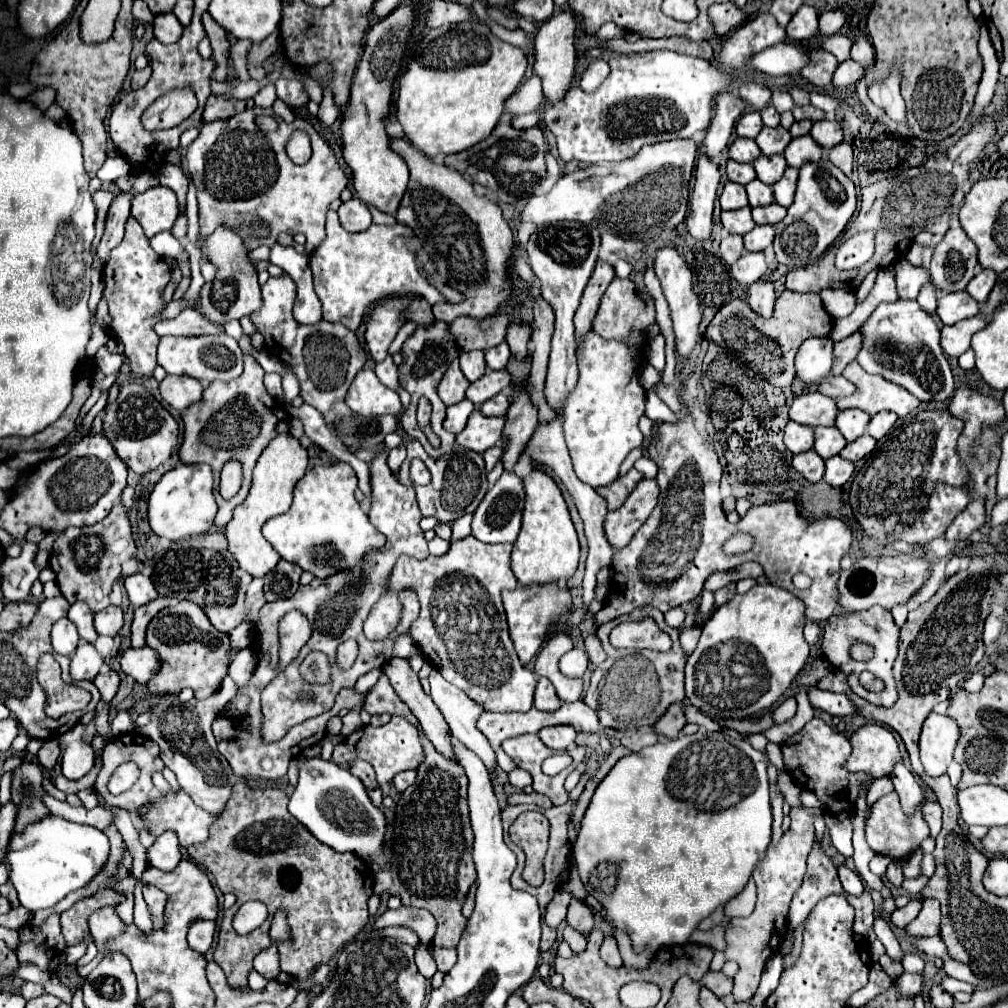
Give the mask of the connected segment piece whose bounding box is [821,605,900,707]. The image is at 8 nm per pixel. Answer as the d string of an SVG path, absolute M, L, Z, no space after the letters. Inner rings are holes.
M873 605L869 610L853 612L852 614L845 613L845 615L831 615L827 619L823 631L825 633L823 633L821 651L823 651L825 659L833 665L833 669L845 673L851 691L855 695L861 695L861 697L881 697L881 701L885 701L885 707L891 707L897 701L897 689L895 689L895 681L893 681L891 667L893 667L893 661L895 661L895 657L898 654L900 631L893 617L891 617L891 611L887 611L881 605ZM853 641L867 641L871 647L875 647L875 657L871 661L867 661L867 663L855 661L849 655L849 647L851 647ZM865 669L871 671L871 673L875 673L879 679L883 679L883 683L885 683L885 689L883 691L875 693L875 691L867 691L867 689L861 687L859 673L865 671Z

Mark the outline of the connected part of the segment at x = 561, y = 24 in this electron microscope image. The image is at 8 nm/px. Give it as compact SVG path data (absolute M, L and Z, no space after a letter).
M571 13L555 15L549 21L545 21L535 39L533 39L533 49L535 49L535 63L533 63L533 75L537 75L543 81L543 93L545 99L551 103L557 103L565 97L569 91L573 79L575 79L575 69L577 69L577 53L575 53L575 21Z

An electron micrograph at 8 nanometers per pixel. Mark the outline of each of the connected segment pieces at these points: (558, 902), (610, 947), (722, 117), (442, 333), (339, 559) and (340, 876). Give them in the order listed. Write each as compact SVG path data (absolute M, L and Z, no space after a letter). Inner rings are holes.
M557 890L552 901L547 905L545 923L556 929L565 920L572 895L563 890Z
M605 937L603 945L601 945L601 959L609 965L609 967L621 967L621 955L617 949L617 941L613 937Z
M721 93L715 105L715 117L703 139L703 149L707 157L715 159L727 147L733 125L741 117L743 109L745 109L745 103L739 97L733 97L731 93Z
M433 319L433 321L427 323L427 325L419 325L419 327L415 329L415 333L405 339L405 343L403 343L403 347L401 347L401 353L403 353L403 363L399 365L399 383L401 383L401 387L403 387L405 391L409 391L409 395L411 395L411 405L409 405L409 409L399 415L401 427L405 429L405 433L407 433L411 439L417 439L417 441L423 445L423 449L425 449L433 459L443 457L443 455L451 453L451 449L453 449L453 445L455 445L455 435L449 433L449 431L445 431L443 425L441 425L441 423L443 423L443 417L445 417L445 405L439 401L437 385L439 385L441 377L445 375L447 367L459 357L459 347L457 347L457 343L455 343L455 337L449 333L449 323ZM419 397L427 397L427 399L431 401L431 405L433 405L433 411L431 411L431 429L433 429L433 433L441 439L441 447L439 447L439 449L433 449L433 447L429 445L425 433L419 431L417 419L415 419L415 415L413 415L413 411L417 409Z
M339 461L313 467L297 483L291 509L263 525L263 537L267 537L283 559L297 563L303 571L311 571L321 579L335 573L335 569L355 567L365 553L383 547L385 541L385 537L369 523L367 515L359 507L355 489L357 475L349 463ZM315 549L333 549L335 555L313 555Z
M247 783L235 785L235 793L229 801L229 805L239 805L239 809L231 807L225 811L223 817L219 817L211 827L209 827L209 839L197 845L187 847L189 855L205 867L217 881L219 889L223 893L235 893L237 903L233 909L227 909L221 921L221 931L219 931L219 943L215 949L215 963L225 971L227 981L231 987L247 987L247 975L253 967L253 959L257 953L267 949L271 945L269 937L269 925L271 925L271 913L277 909L285 909L289 913L289 923L293 929L293 947L277 947L279 957L283 959L283 973L305 981L319 965L327 963L347 941L355 939L365 925L369 923L369 913L367 913L367 901L373 895L373 869L355 857L353 853L337 853L331 847L323 845L317 841L307 827L303 827L289 811L287 811L289 797L281 789L259 789L251 787ZM247 901L263 901L269 909L269 919L251 931L249 935L239 935L231 921L237 909L247 903Z

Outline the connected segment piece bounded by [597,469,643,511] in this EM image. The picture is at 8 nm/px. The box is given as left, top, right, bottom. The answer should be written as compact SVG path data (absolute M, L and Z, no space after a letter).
M631 469L625 477L619 477L619 479L613 481L611 485L601 487L601 489L597 489L597 491L607 499L607 507L609 507L611 511L615 511L615 509L619 509L619 507L625 503L625 499L629 497L629 493L633 491L633 487L635 487L637 481L641 481L641 479L643 479L643 475L641 475L637 469Z

